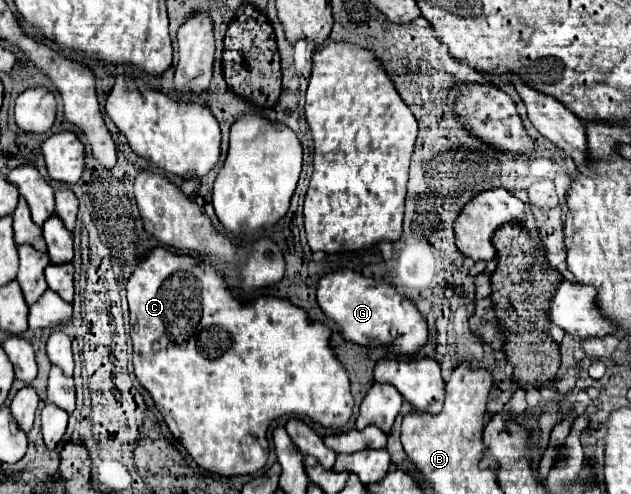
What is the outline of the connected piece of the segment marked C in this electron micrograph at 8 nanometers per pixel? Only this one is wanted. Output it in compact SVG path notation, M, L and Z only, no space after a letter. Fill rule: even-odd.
M154 248L152 252L146 254L146 258L136 266L132 276L128 278L126 284L128 290L128 304L130 304L130 326L132 326L132 362L134 374L140 380L140 384L146 388L146 392L152 396L158 412L164 416L164 422L168 424L172 436L186 448L186 452L194 458L194 462L214 474L220 476L246 476L254 474L262 469L267 462L267 451L262 446L262 438L268 430L272 420L292 414L292 416L308 416L312 422L332 428L332 430L342 430L346 422L350 420L352 414L352 394L350 394L350 380L344 370L344 366L336 360L332 348L330 348L330 330L322 326L320 322L308 320L306 312L298 306L292 306L288 300L280 300L274 296L258 296L250 306L242 304L240 300L232 298L228 292L228 286L224 284L222 276L206 262L200 262L192 256L186 254L176 254L166 248Z

